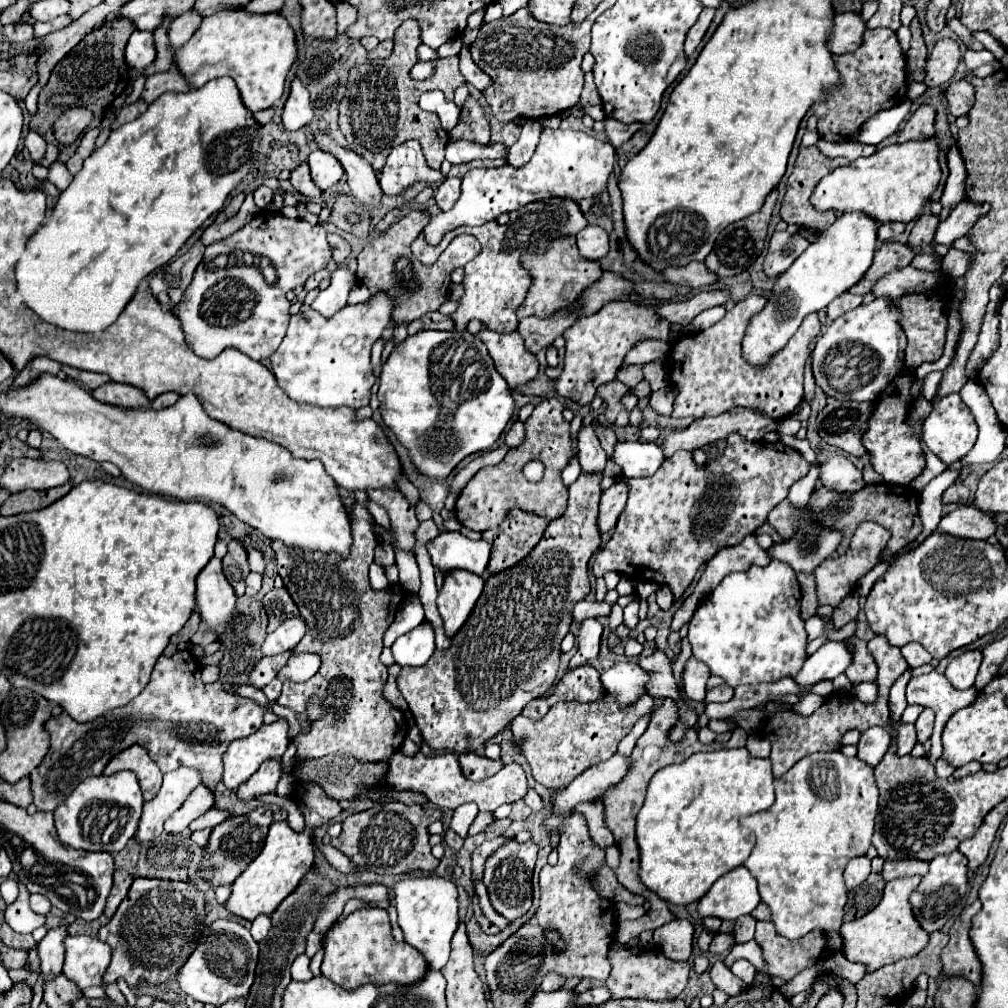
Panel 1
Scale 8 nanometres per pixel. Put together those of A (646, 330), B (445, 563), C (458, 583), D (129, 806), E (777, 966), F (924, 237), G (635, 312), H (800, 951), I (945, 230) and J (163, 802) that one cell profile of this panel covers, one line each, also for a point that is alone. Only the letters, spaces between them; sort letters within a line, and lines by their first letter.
A G
B
C
D
E H
F
I
J

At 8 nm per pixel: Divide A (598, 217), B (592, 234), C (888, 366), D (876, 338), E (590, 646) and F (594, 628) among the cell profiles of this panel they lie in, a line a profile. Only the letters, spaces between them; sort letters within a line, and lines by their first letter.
A
B
C D
E F

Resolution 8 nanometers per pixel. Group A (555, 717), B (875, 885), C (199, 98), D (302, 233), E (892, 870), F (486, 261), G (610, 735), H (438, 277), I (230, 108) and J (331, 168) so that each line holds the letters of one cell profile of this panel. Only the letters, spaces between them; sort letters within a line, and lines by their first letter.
A G
B
C I
D
E
F
H
J

